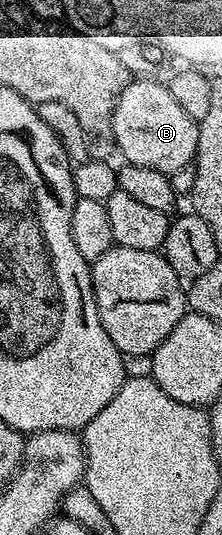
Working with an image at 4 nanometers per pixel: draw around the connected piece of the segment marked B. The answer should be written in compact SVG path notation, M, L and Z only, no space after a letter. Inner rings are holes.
M136 77L122 89L112 114L112 139L127 162L146 165L146 169L158 169L158 173L170 177L195 160L200 124L186 117L177 99L170 94L167 82L156 81L152 77Z

